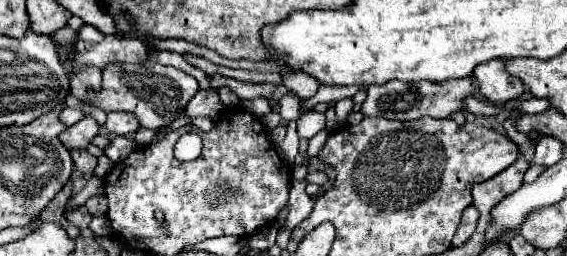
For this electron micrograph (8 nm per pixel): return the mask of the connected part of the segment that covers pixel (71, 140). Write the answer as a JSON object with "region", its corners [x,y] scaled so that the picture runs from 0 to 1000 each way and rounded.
{"region":[[[146,461],[136,484],[115,500],[115,516],[108,516],[104,547],[108,563],[115,563],[115,578],[122,586],[150,586],[160,555],[160,539],[175,516],[175,492],[164,461]]]}

